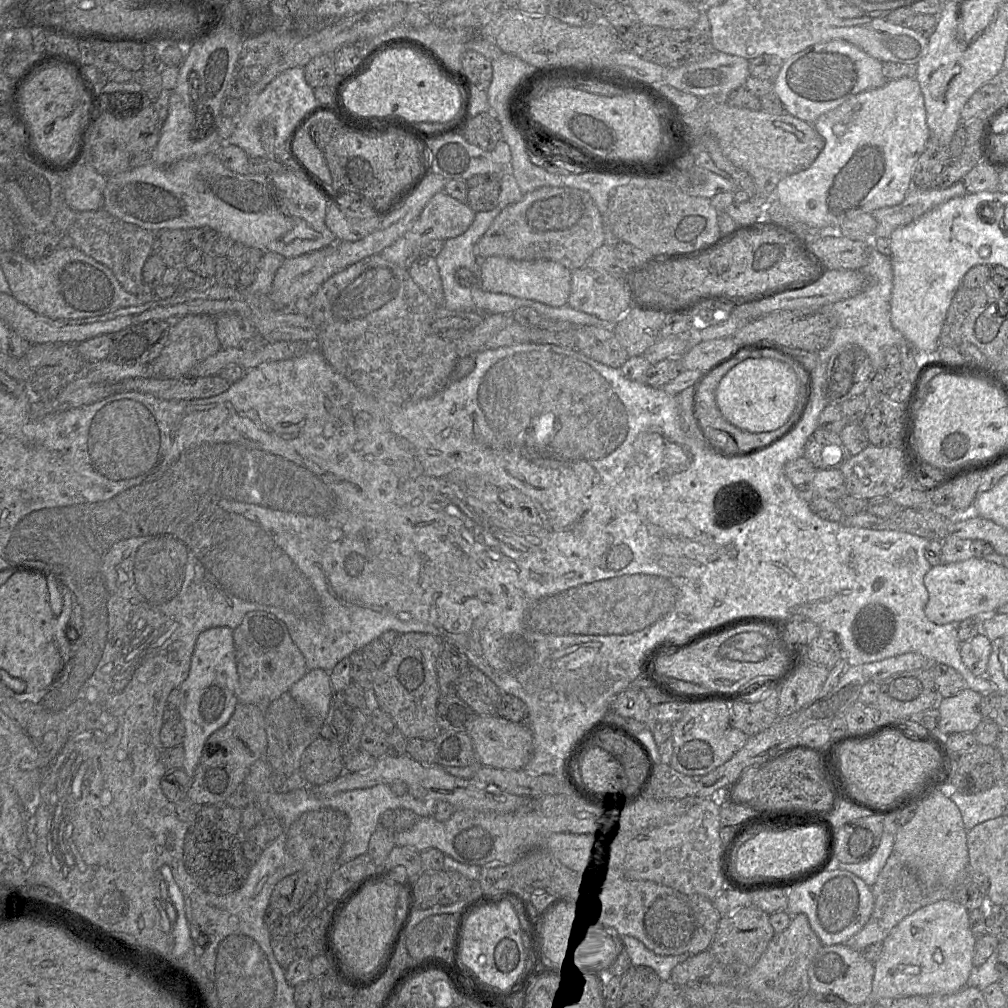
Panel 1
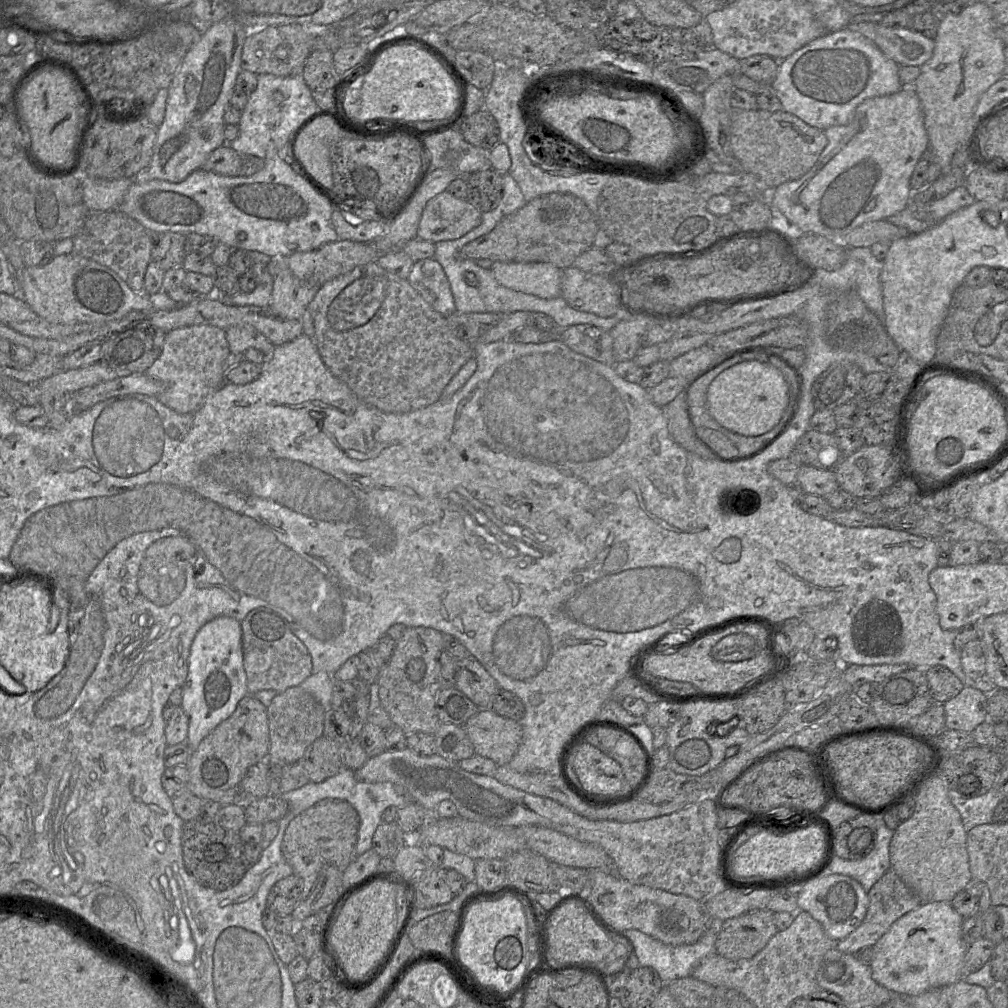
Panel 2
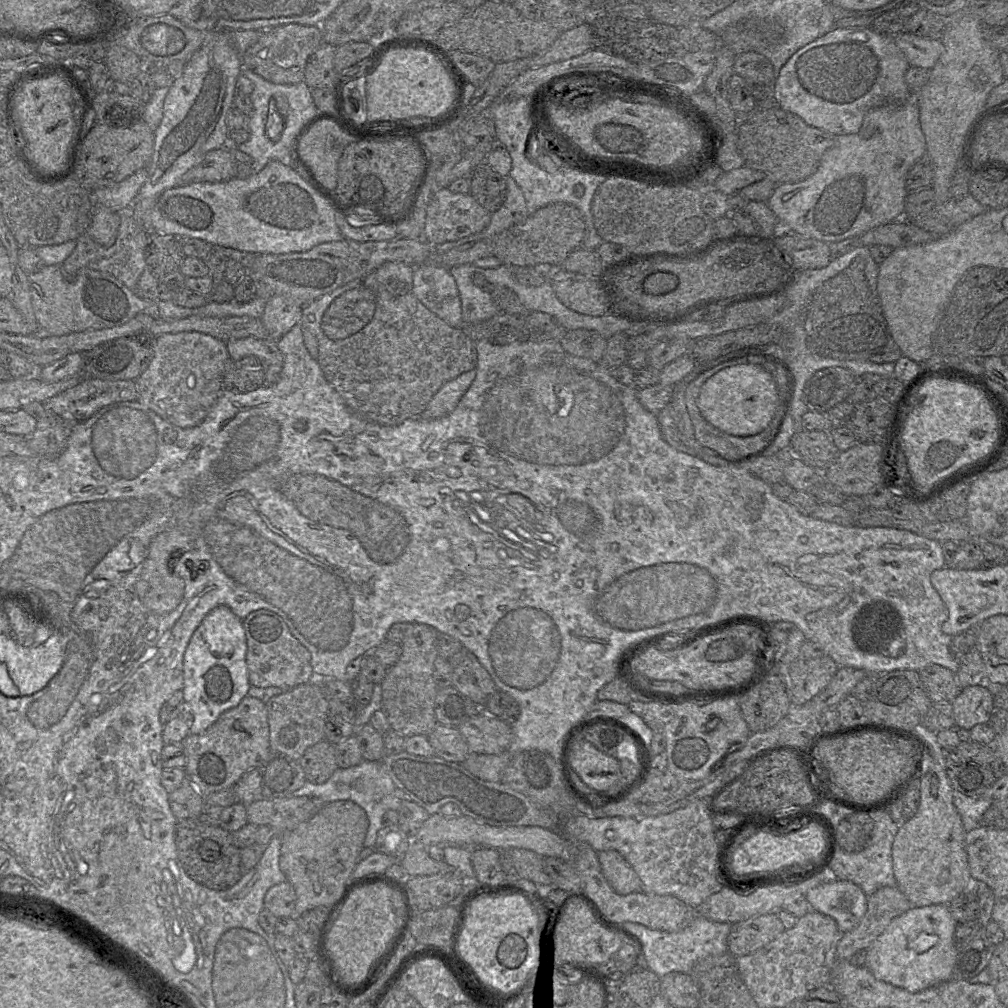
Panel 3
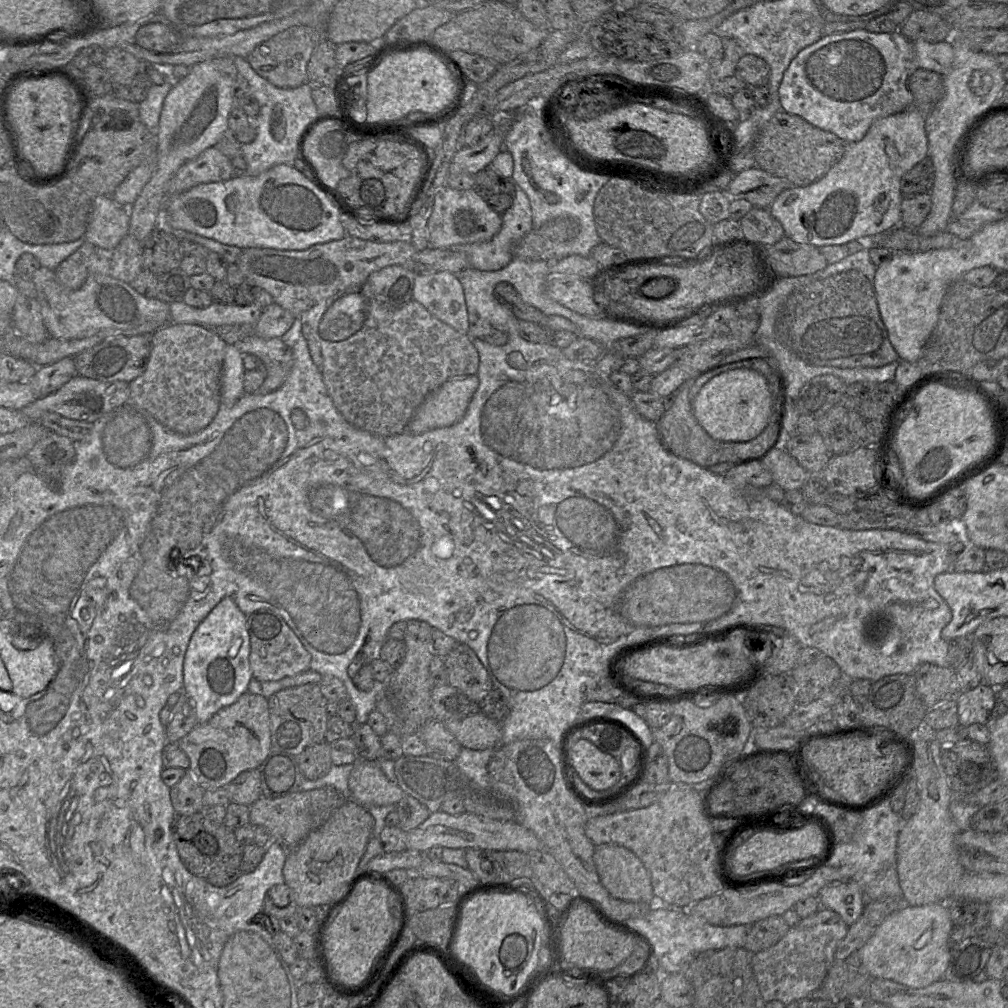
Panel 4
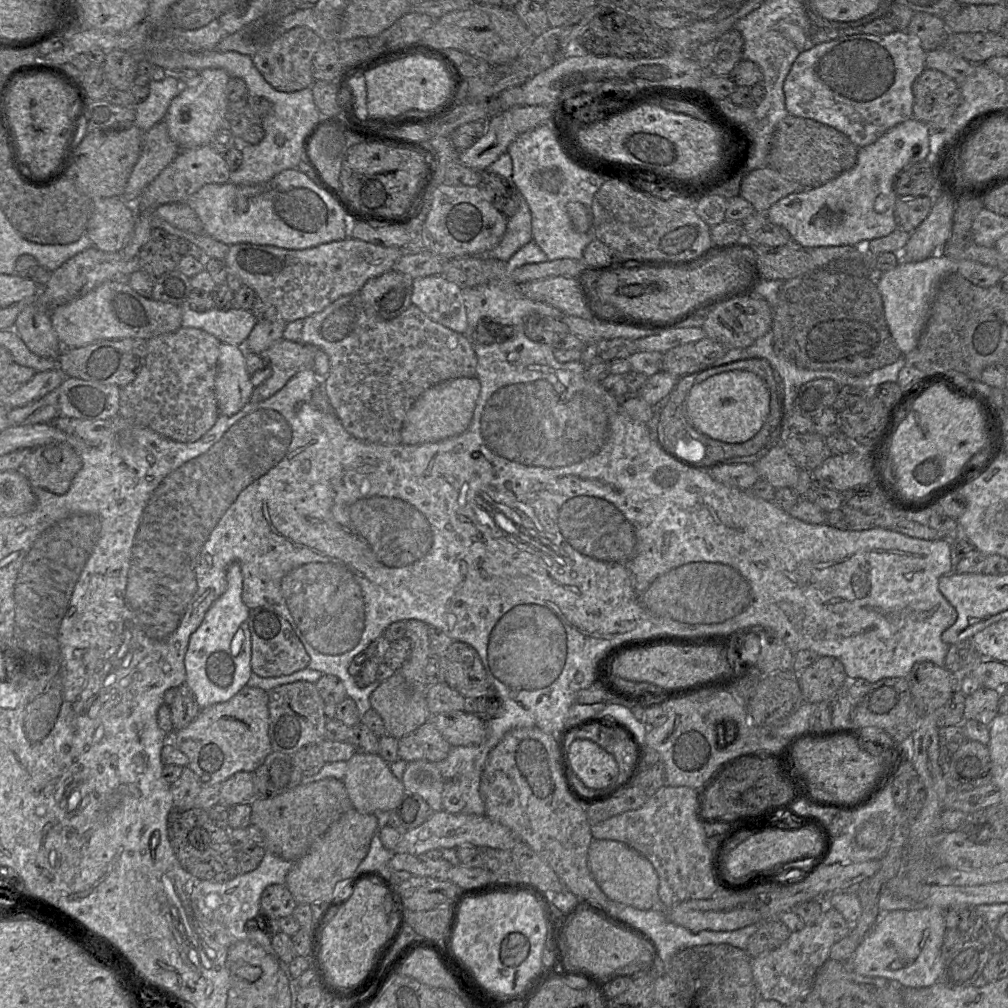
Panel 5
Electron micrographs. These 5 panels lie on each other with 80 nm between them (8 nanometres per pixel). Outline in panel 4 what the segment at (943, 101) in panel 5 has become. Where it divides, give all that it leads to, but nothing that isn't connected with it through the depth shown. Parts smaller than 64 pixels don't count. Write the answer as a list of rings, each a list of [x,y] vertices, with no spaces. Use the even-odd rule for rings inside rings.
[[[923,68],[916,69],[907,80],[913,105],[924,116],[928,115],[945,93],[943,76]]]

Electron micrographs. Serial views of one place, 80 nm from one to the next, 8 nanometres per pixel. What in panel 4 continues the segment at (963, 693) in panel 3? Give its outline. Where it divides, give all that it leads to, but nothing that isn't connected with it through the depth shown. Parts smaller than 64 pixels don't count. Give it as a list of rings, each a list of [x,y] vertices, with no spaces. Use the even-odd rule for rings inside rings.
[[[988,684],[964,691],[956,700],[958,725],[986,724],[997,701],[997,690]]]

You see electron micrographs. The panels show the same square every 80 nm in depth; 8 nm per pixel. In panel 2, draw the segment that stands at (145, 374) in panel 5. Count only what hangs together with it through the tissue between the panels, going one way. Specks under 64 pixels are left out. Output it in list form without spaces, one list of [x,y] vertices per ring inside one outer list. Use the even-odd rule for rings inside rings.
[[[206,324],[181,327],[166,333],[160,355],[145,373],[163,384],[163,391],[157,396],[162,404],[180,414],[193,413],[224,383],[225,361],[229,354],[224,330]]]

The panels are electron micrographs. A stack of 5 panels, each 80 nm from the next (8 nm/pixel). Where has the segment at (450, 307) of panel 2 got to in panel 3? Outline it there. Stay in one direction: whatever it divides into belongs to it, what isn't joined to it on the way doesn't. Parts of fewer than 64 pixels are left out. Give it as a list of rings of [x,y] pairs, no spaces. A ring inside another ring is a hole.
[[[429,261],[414,267],[413,294],[451,327],[460,328],[463,323],[461,299],[449,269]]]

